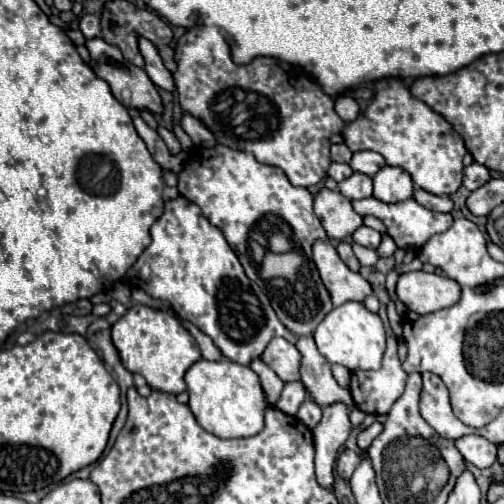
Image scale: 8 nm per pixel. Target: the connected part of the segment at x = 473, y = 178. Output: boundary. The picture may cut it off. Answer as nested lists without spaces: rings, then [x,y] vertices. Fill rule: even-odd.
[[[473,163],[473,165],[465,167],[465,171],[463,171],[463,187],[465,187],[467,191],[479,189],[479,187],[485,185],[489,179],[491,179],[489,169],[483,167],[483,165],[479,165],[479,163]]]

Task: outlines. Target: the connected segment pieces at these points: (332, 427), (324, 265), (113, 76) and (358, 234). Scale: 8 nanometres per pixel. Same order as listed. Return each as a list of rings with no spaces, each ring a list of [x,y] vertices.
[[[333,403],[323,407],[323,419],[313,429],[315,441],[315,473],[317,483],[323,489],[333,491],[333,467],[337,461],[337,453],[341,445],[347,441],[351,433],[349,409],[343,403]]]
[[[329,239],[315,241],[313,261],[319,269],[325,287],[331,293],[333,305],[343,305],[347,301],[361,303],[371,293],[371,285],[341,261],[335,245]]]
[[[95,37],[95,39],[89,39],[85,43],[85,47],[89,49],[89,55],[91,55],[91,69],[95,71],[97,77],[101,77],[103,81],[107,81],[107,85],[111,87],[111,93],[117,101],[129,101],[131,107],[137,107],[137,109],[149,109],[153,113],[161,113],[163,111],[163,105],[161,105],[161,97],[157,93],[157,87],[153,85],[153,81],[147,77],[147,73],[141,69],[141,67],[135,67],[133,63],[129,63],[121,51],[109,43],[105,43],[103,39]]]
[[[363,225],[363,227],[359,227],[359,229],[353,233],[353,241],[359,243],[359,245],[363,245],[363,247],[377,249],[379,243],[381,243],[381,235],[379,235],[375,229]]]

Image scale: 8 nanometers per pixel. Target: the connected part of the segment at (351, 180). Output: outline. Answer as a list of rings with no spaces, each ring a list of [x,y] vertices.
[[[353,173],[351,177],[343,179],[339,183],[339,191],[347,197],[347,199],[363,199],[363,197],[371,197],[373,191],[373,181],[371,177],[363,175],[363,173]]]

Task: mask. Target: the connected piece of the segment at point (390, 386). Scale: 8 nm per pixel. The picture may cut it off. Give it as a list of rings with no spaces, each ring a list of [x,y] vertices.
[[[387,339],[387,351],[379,371],[353,371],[353,401],[359,409],[391,409],[403,395],[407,373],[397,357],[397,339]]]

